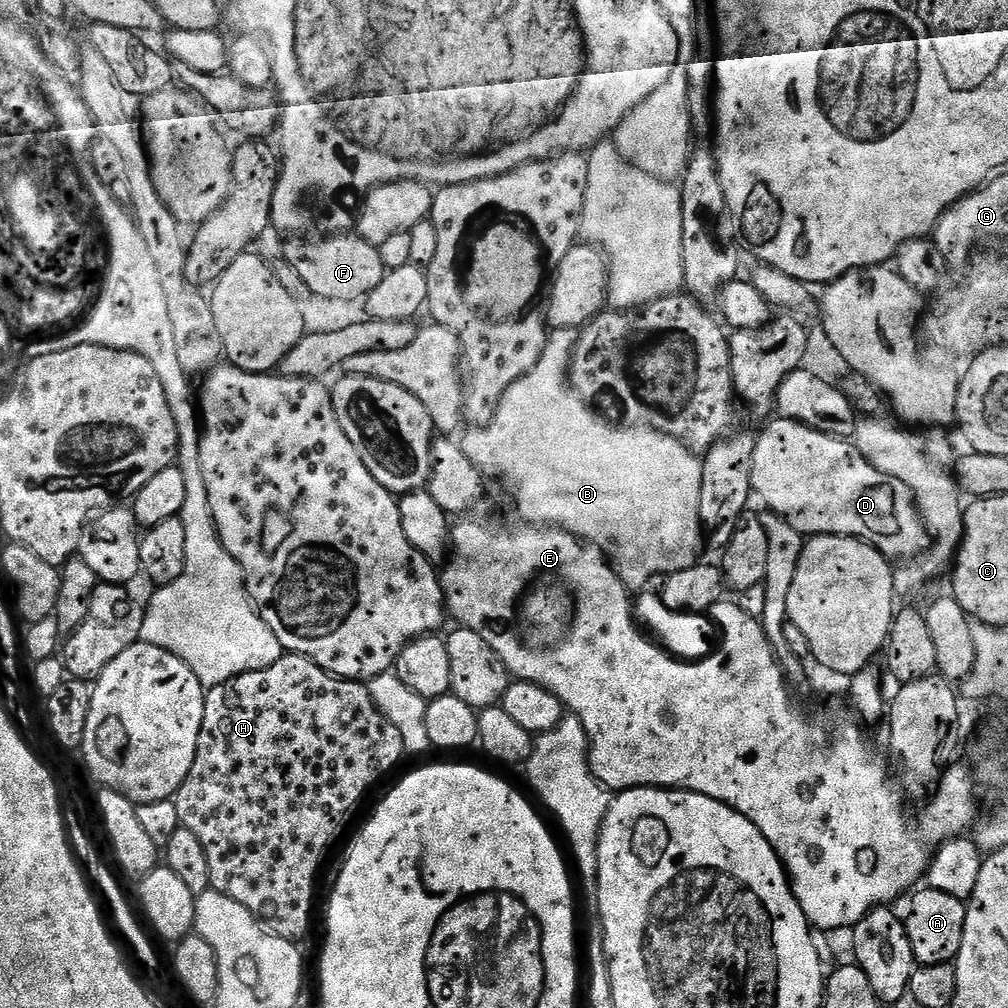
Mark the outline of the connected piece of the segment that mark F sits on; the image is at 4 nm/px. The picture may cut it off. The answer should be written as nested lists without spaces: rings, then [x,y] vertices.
[[[332,234],[327,238],[304,238],[288,248],[291,271],[301,276],[309,293],[322,298],[354,298],[364,300],[386,271],[377,245],[366,242],[359,234]]]

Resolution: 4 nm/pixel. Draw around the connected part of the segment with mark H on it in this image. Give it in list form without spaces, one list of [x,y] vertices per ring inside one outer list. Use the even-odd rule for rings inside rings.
[[[285,654],[278,658],[278,662],[274,662],[274,666],[266,666],[262,670],[235,676],[207,689],[204,694],[204,717],[198,738],[198,750],[194,754],[194,766],[190,766],[190,774],[186,774],[174,799],[178,806],[180,827],[194,830],[194,834],[198,834],[198,842],[202,842],[206,850],[206,862],[210,862],[211,891],[226,894],[234,898],[234,902],[246,906],[250,914],[254,914],[261,924],[267,926],[277,936],[300,942],[312,924],[316,879],[320,876],[320,867],[323,866],[328,851],[335,846],[336,839],[343,834],[344,827],[351,822],[356,807],[364,800],[364,795],[400,759],[405,759],[405,756],[402,734],[398,731],[398,726],[394,726],[394,722],[390,722],[390,718],[386,718],[382,710],[378,710],[367,683],[359,680],[344,680],[341,676],[322,670],[322,666],[318,666],[308,656]]]

